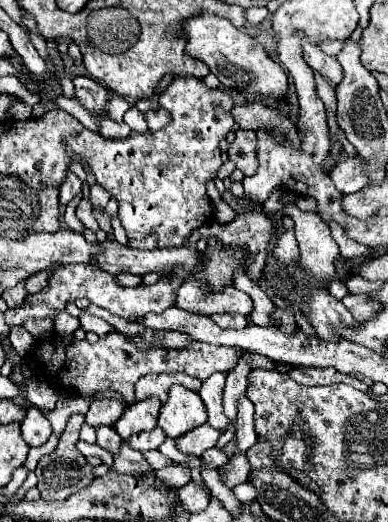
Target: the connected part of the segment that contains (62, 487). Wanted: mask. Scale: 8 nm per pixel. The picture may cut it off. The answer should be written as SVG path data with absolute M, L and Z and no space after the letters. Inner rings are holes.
M73 414L69 420L67 420L67 426L59 438L59 446L53 454L47 454L39 460L37 468L35 468L35 474L39 478L39 492L41 492L41 498L47 500L47 502L53 502L53 500L65 500L69 498L71 494L83 490L85 486L89 486L93 482L93 472L91 472L91 466L85 462L85 456L75 448L75 442L79 440L79 430L85 422L85 416L81 414Z

